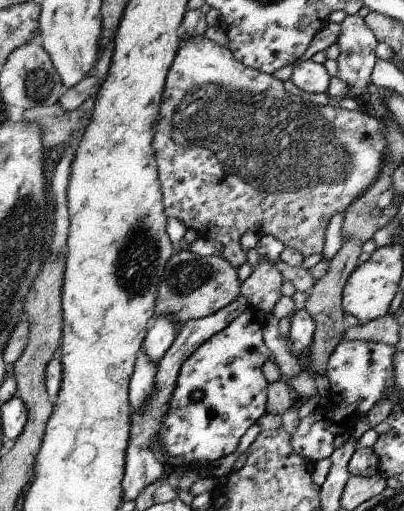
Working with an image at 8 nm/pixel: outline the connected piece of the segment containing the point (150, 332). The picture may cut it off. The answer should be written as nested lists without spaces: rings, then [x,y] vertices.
[[[166,314],[159,315],[157,318],[153,318],[147,330],[142,351],[151,362],[158,363],[174,343],[177,334],[176,326],[168,319]]]

